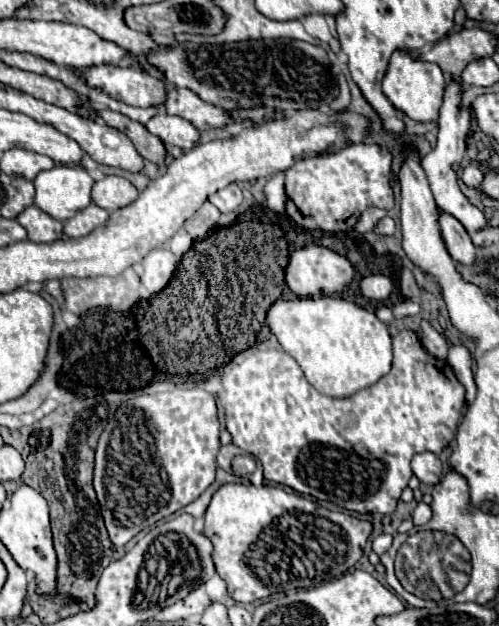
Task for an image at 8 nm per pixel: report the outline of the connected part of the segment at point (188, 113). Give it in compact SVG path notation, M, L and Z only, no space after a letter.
M169 85L169 95L163 109L169 115L177 115L191 121L199 131L231 123L231 117L227 117L225 109L203 101L199 95L191 93L191 89L181 89L175 85Z

